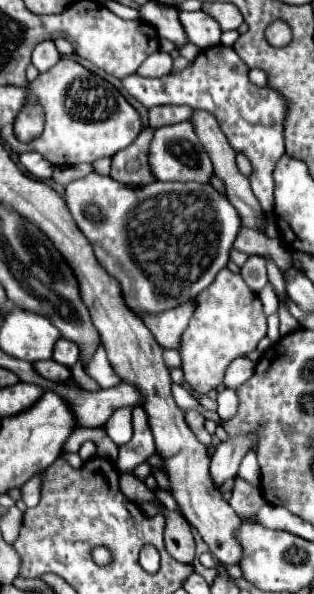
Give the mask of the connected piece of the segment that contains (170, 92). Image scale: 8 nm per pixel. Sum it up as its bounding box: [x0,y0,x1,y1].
[123,46,285,214]

